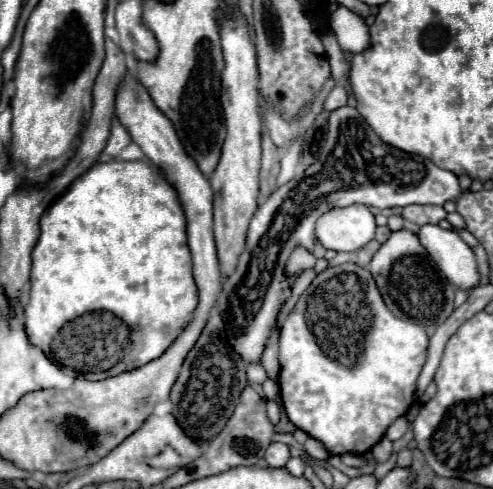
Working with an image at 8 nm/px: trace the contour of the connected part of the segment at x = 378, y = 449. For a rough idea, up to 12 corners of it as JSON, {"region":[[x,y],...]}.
{"region":[[382,437],[372,447],[376,461],[386,461],[392,453],[392,441]]}

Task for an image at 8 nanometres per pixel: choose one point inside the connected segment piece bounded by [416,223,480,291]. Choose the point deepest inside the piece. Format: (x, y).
(454, 258)

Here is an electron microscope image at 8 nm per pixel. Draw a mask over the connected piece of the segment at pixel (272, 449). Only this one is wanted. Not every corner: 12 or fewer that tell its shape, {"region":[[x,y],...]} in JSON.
{"region":[[270,443],[264,459],[270,467],[284,467],[290,459],[288,445]]}

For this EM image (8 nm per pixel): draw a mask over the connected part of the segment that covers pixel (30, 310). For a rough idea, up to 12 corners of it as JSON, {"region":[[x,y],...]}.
{"region":[[148,161],[40,217],[26,335],[80,379],[158,359],[198,295]]}

